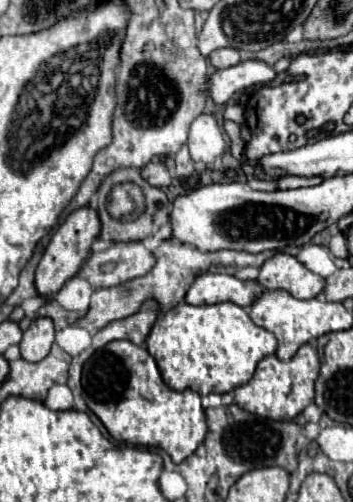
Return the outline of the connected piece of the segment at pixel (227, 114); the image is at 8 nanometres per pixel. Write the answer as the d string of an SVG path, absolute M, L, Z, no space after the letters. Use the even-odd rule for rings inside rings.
M240 104L226 105L224 111L224 119L234 121L238 124L241 122L243 123L245 121L244 112L245 108Z

